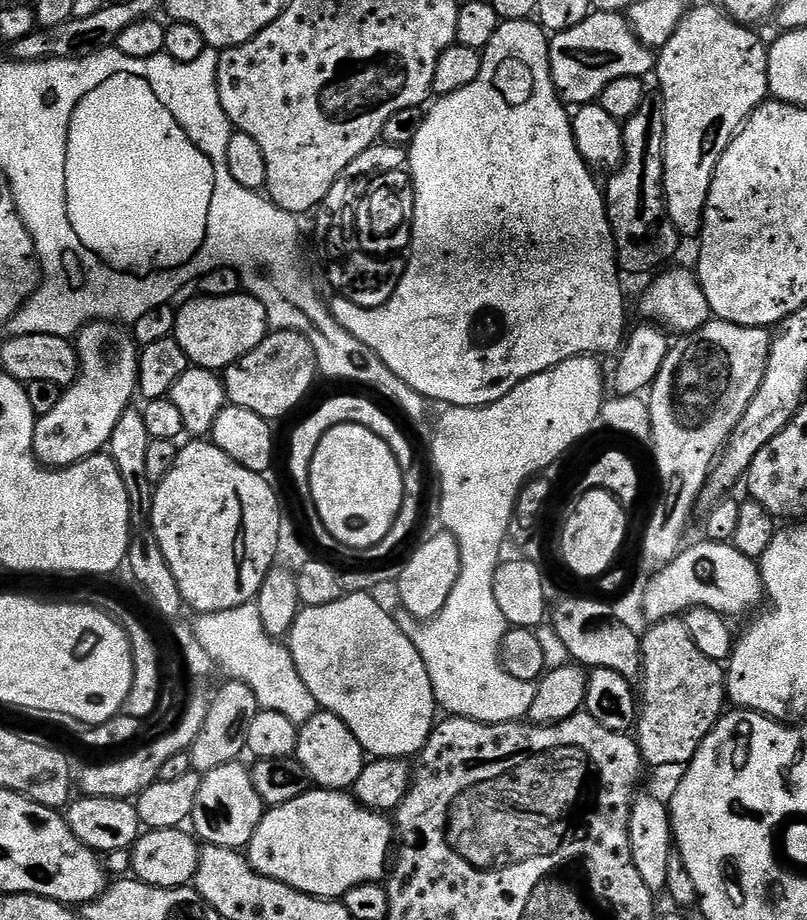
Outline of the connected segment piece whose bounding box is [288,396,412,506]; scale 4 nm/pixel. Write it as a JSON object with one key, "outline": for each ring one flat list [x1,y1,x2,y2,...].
{"outline":[[332,396,329,400,322,401,293,430,292,437,288,440,288,472,292,475,292,484,296,487,296,492,300,495,300,500,305,506,312,503,312,487,308,481,308,472,312,468,314,450,318,450,318,442,322,442,324,435,334,426,342,426,343,424,366,426,366,430,378,434,378,438,382,438,382,442,386,442,386,446,390,446,390,450,396,455,396,459,400,461,401,465,411,465,408,463,412,460,412,444,408,441,407,434,396,425,396,420,390,413,383,412,375,404,377,401,375,399,372,400,367,400,364,396]]}

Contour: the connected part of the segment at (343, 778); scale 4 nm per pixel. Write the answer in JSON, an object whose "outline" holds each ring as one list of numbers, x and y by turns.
{"outline":[[317,710,306,723,299,725,294,759,302,766,305,777,316,783,313,785,317,789,343,792,355,789,358,774,362,774,366,763,366,753,358,738,350,734,350,726,346,726,342,718]]}

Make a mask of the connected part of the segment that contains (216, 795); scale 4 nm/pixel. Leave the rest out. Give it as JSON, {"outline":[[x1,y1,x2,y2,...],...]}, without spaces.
{"outline":[[237,762,218,766,218,770,210,770,200,777,190,824,196,827,195,835,204,844,244,850,254,838,254,830,264,816,266,806,262,798,258,798,258,790,254,790,251,771,242,765]]}

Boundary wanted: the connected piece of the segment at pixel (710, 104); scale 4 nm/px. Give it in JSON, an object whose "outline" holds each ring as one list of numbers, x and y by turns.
{"outline":[[705,6,705,8,696,8,693,12,691,9,678,26,678,30,674,30,674,38,670,38,670,42,666,42,666,46,659,49,654,77,656,76,657,82,660,83,658,95,660,101,664,104,664,201,666,202,670,222,681,238,688,238,688,236,692,236,692,238,699,237,704,225,704,211,706,210,706,198,710,194,710,182,714,178,714,170,718,166,726,146,730,146,730,142,740,131,740,127,748,121,748,116,754,109,769,99,768,48,752,32,755,31,751,27,736,23,732,17,720,11,719,8]]}

